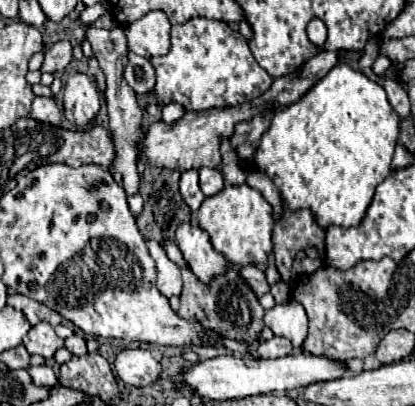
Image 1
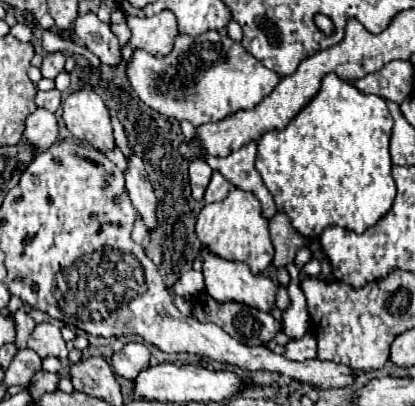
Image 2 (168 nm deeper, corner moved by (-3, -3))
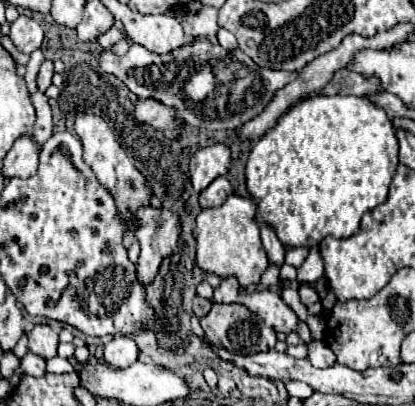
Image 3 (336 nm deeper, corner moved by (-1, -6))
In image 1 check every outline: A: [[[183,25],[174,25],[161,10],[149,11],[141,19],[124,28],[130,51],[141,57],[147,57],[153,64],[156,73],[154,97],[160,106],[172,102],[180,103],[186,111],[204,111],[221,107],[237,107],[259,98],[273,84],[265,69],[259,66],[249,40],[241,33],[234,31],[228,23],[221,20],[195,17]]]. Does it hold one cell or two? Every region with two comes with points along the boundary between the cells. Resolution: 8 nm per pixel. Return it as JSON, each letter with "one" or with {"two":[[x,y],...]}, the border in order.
{"A":{"two":[[171,26],[169,30],[170,46],[168,51],[165,54],[153,56],[150,60]]}}

